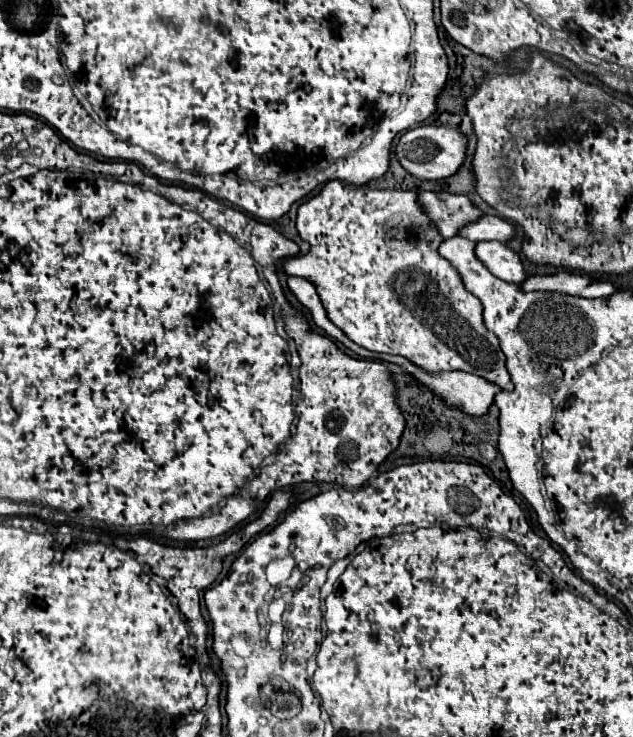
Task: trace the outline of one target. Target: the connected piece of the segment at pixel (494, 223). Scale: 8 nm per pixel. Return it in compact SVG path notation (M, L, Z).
M483 215L481 219L461 227L459 235L471 241L507 241L513 235L513 225L495 215Z

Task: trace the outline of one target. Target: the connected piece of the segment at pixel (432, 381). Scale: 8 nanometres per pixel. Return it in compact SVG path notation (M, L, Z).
M421 371L413 373L413 377L443 397L449 405L455 405L469 415L485 415L495 393L501 391L497 383L487 383L487 379L465 371L445 371L445 375L429 375L429 371Z

